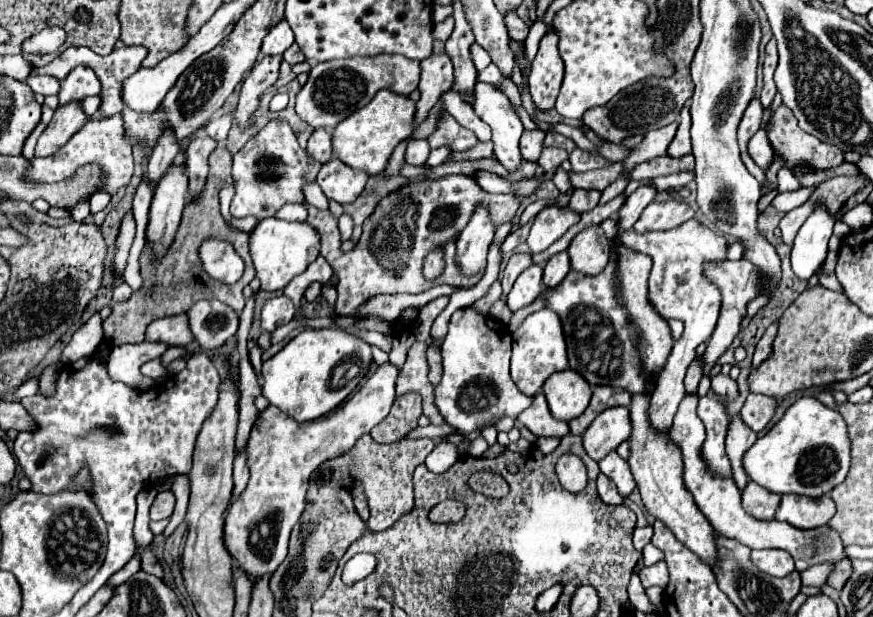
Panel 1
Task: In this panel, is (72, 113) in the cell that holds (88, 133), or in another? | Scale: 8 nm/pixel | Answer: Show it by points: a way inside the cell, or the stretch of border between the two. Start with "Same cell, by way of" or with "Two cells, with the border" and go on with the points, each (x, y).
Two cells, with the border (35, 156), (47, 157), (48, 155), (53, 155), (90, 118)

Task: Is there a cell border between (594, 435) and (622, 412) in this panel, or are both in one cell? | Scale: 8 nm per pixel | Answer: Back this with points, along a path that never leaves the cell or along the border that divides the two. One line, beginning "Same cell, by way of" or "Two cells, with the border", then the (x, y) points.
Same cell, by way of (613, 427)

